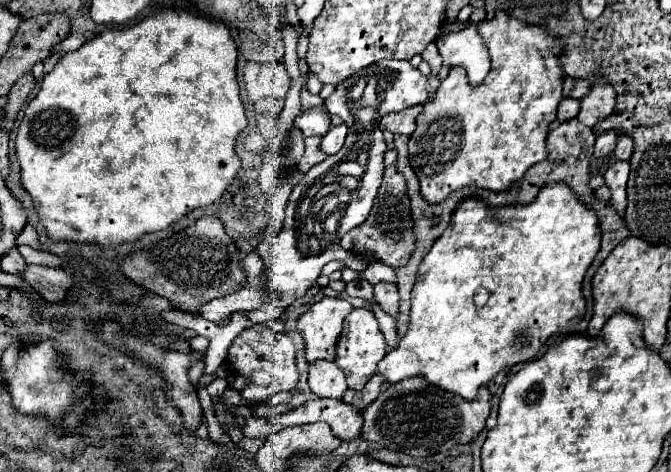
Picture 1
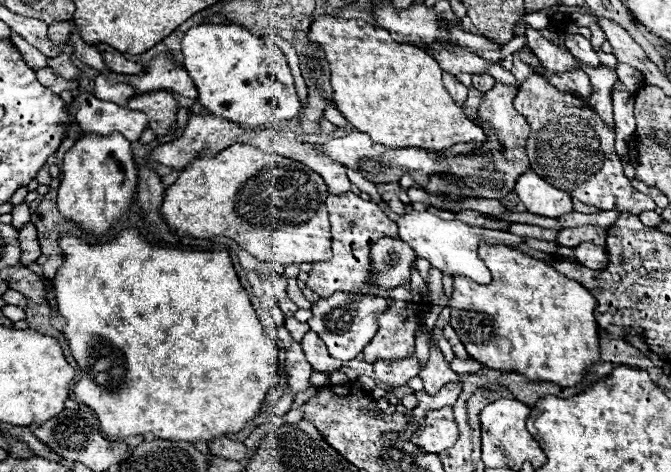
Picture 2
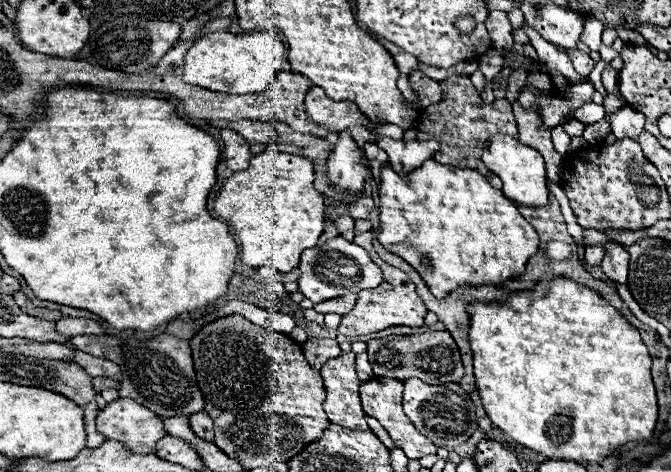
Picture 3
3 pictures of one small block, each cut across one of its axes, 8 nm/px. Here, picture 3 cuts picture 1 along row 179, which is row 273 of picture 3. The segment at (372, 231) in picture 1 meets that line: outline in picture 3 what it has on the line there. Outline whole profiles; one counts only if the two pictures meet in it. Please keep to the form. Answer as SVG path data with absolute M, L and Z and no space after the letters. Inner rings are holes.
M368 230L362 234L356 234L354 242L360 244L362 248L366 248L372 256L372 260L376 260L376 264L382 268L384 272L384 282L372 290L364 290L358 294L358 302L354 306L352 312L344 314L338 326L338 332L344 336L360 336L360 334L372 334L372 332L380 332L386 330L390 326L422 326L424 324L424 316L426 316L426 308L424 302L420 300L420 296L416 294L416 286L412 284L412 280L408 280L408 276L404 276L404 272L392 268L390 264L386 264L384 260L380 260L380 256L376 254L372 240L374 240L376 230Z

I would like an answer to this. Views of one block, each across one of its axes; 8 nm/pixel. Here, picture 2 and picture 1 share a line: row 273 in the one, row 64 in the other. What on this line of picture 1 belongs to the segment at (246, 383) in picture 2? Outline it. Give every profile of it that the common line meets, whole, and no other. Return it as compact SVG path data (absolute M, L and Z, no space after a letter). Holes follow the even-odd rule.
M170 8L150 14L148 18L130 28L106 30L96 38L92 38L90 42L82 44L76 52L66 54L54 66L54 70L44 76L40 92L36 94L34 100L28 102L28 108L24 110L24 118L16 134L16 160L20 164L20 184L30 194L48 238L52 242L70 240L78 244L100 244L100 246L128 244L136 242L144 234L166 230L188 212L216 202L226 192L236 172L240 170L240 158L234 152L234 140L238 132L244 130L248 124L236 80L236 56L238 56L236 44L230 36L230 30L224 24L192 16L190 12L174 12Z

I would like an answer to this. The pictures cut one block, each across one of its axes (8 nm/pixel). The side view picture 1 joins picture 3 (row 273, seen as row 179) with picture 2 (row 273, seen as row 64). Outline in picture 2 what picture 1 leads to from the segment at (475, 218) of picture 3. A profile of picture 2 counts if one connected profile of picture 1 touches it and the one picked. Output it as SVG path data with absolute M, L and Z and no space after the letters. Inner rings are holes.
M480 242L479 258L492 272L492 282L482 286L466 276L454 276L452 296L448 308L480 312L480 316L452 316L450 326L456 330L460 342L472 360L478 360L494 370L520 372L528 380L548 380L558 386L574 386L582 380L588 366L598 362L598 324L594 320L596 300L576 280L566 278L546 262L532 258L508 244Z

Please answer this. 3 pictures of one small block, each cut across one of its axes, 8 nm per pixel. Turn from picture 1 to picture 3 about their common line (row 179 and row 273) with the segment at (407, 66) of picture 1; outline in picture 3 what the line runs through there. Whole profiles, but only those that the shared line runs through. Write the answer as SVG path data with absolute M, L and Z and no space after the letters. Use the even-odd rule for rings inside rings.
M342 236L330 238L324 246L310 248L308 252L304 252L298 268L300 268L300 278L298 278L300 292L314 304L318 304L320 300L332 300L332 296L344 296L344 292L358 294L362 290L376 288L376 284L380 284L382 280L382 272L372 262L370 254L358 244L344 240Z

